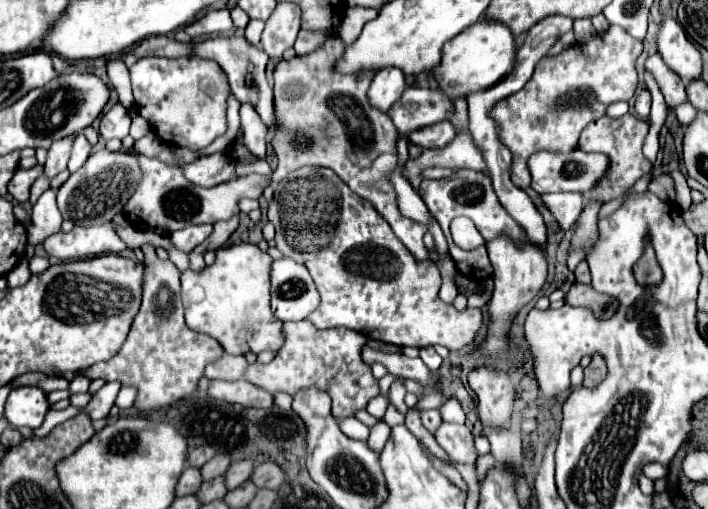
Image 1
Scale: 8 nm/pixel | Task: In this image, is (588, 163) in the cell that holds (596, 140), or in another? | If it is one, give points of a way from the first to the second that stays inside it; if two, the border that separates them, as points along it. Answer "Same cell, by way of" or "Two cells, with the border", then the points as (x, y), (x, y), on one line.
Two cells, with the border (579, 147), (584, 152), (602, 153), (609, 158), (608, 173), (601, 177), (600, 183), (595, 188), (583, 193)

